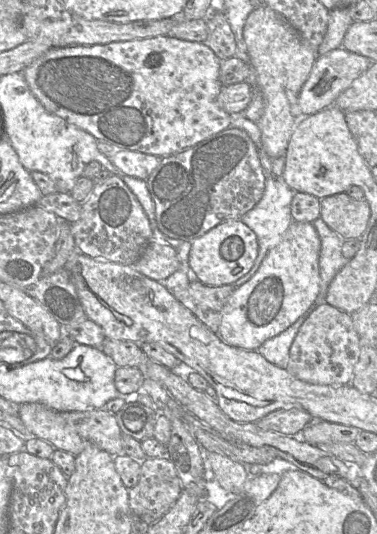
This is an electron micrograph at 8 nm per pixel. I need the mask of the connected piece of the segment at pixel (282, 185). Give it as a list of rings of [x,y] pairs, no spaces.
[[[263,147],[258,148],[258,154],[266,178],[265,190],[259,202],[241,218],[241,221],[253,230],[257,236],[259,245],[258,256],[251,270],[231,284],[234,290],[247,282],[257,272],[269,251],[281,241],[284,233],[293,222],[291,202],[295,192],[284,182],[283,177],[273,175],[272,158],[266,153]]]

